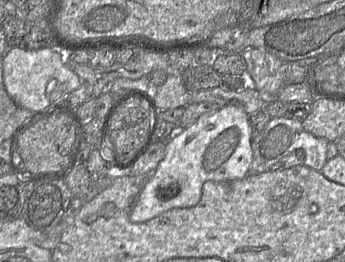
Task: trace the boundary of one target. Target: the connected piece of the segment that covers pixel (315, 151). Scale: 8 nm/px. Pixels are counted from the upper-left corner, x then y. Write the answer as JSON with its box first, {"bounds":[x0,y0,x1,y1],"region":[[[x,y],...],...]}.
{"bounds":[248,117,329,174],"region":[[[286,117],[271,118],[264,129],[252,138],[252,162],[248,174],[260,174],[271,170],[281,158],[297,149],[305,152],[303,165],[321,171],[327,162],[329,141],[304,130],[302,121]]]}

